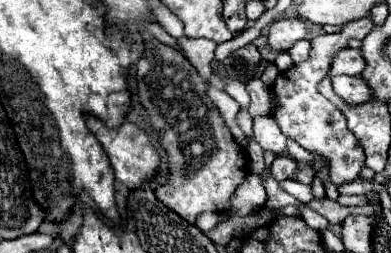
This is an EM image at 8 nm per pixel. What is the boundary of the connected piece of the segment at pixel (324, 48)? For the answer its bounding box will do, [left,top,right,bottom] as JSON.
[270,17,374,185]

